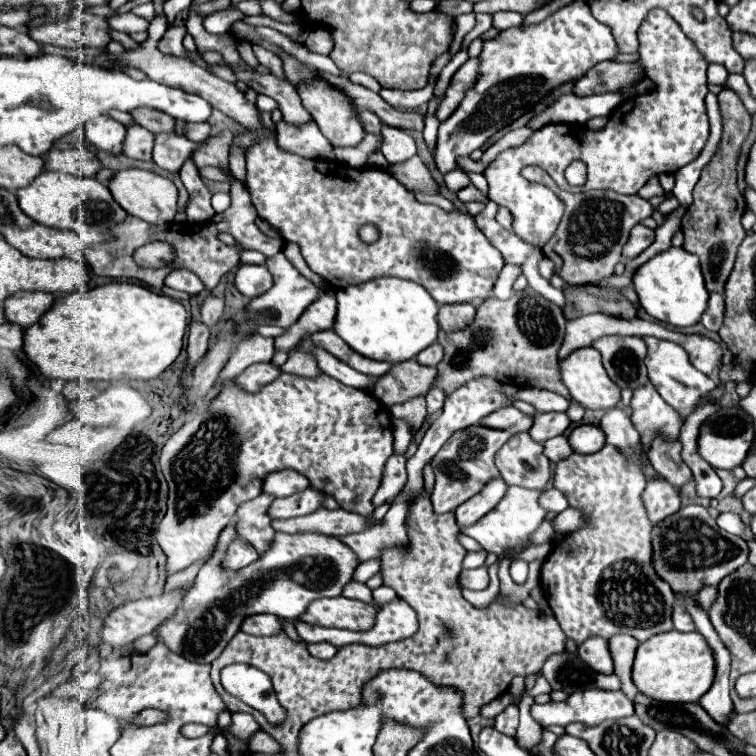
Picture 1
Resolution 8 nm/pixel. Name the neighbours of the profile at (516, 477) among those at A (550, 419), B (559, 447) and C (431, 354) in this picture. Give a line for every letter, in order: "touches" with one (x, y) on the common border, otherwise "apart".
A: touches (533, 439)
B: touches (546, 455)
C: apart

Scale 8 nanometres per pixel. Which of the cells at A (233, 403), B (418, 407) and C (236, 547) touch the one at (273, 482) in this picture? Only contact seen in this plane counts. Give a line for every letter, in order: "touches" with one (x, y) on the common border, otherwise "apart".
A: touches (283, 469)
B: apart
C: apart

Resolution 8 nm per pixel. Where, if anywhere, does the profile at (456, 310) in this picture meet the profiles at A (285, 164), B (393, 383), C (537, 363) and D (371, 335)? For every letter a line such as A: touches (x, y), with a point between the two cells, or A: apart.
A: touches (459, 303)
B: apart
C: touches (463, 327)
D: touches (437, 318)

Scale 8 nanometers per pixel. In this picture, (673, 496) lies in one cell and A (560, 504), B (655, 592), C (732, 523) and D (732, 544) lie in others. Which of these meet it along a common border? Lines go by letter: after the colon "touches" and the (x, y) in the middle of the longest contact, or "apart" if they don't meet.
A: apart
B: touches (643, 504)
C: apart
D: touches (666, 517)

